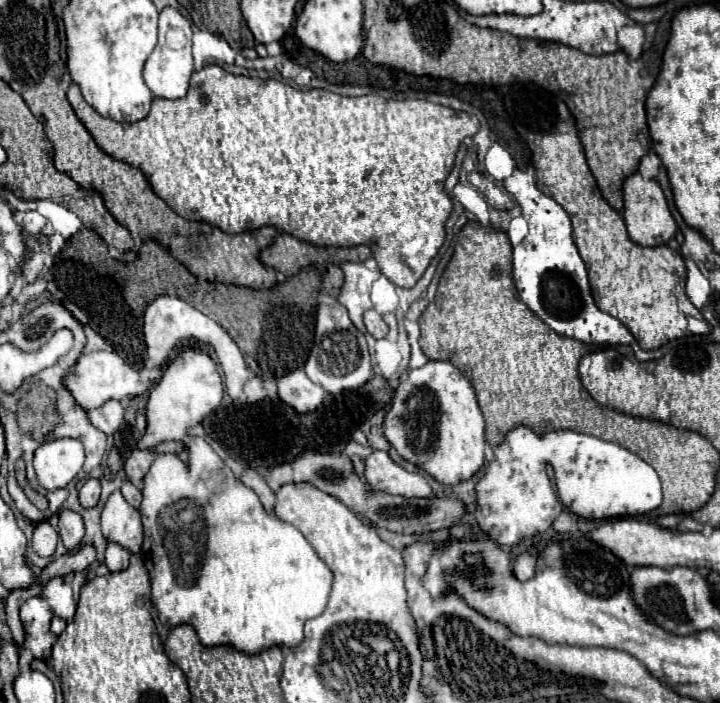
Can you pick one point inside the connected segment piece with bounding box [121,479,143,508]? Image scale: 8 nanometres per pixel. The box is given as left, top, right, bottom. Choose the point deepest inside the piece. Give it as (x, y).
(133, 496)

